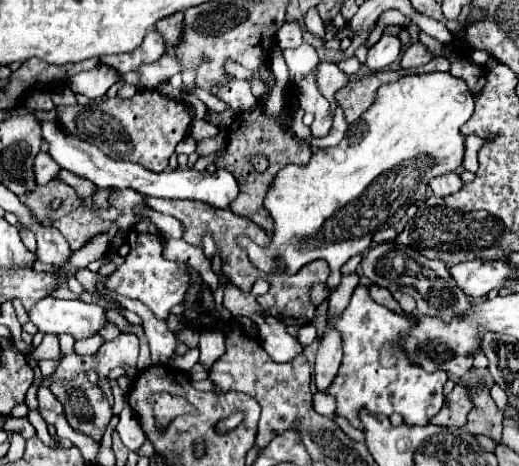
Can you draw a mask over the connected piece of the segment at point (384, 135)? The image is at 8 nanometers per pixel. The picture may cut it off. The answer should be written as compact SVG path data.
M435 71L435 73L405 75L405 77L401 77L401 79L395 81L395 83L383 85L383 87L377 91L377 101L369 107L369 111L367 111L363 117L359 117L355 123L349 125L349 129L347 129L347 133L345 133L345 137L343 137L343 141L341 141L339 145L327 147L327 149L319 149L319 151L309 159L307 165L289 163L289 165L285 165L285 167L275 175L273 183L269 185L269 191L267 191L267 195L265 195L265 199L263 199L263 207L269 211L269 215L271 215L271 219L273 219L271 245L269 245L269 247L259 247L259 245L255 245L251 239L247 239L247 237L239 237L239 239L237 239L237 245L239 245L243 251L247 251L249 261L251 261L253 267L259 269L261 273L281 273L283 267L285 267L285 275L295 275L295 273L307 263L318 259L327 261L329 267L331 267L331 275L329 275L329 279L327 279L327 285L329 285L329 289L333 291L335 285L337 285L339 279L341 279L341 267L343 267L353 255L359 255L359 253L363 253L365 249L369 249L371 243L373 243L373 235L375 235L377 231L389 229L391 225L395 225L395 223L405 215L407 203L417 203L417 201L421 201L423 197L429 195L429 179L431 179L431 177L435 177L435 175L445 175L447 171L451 171L451 173L463 173L461 161L463 161L463 151L465 151L465 137L463 137L463 133L461 133L459 129L461 129L461 125L473 115L473 107L475 107L475 101L473 101L473 97L471 97L471 93L469 93L467 83L463 83L463 79L457 79L457 77L449 75L449 73L439 73L439 71Z

